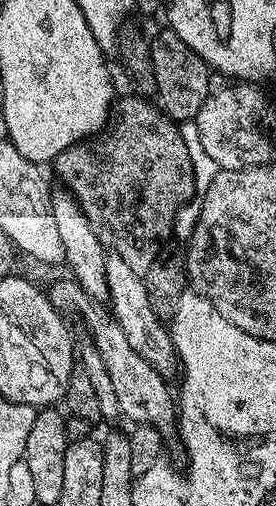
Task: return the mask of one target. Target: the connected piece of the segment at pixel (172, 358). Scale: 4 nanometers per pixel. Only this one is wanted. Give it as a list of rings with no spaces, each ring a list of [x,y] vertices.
[[[112,253],[108,255],[106,261],[106,281],[108,282],[107,302],[112,303],[110,314],[120,324],[122,333],[126,333],[126,341],[130,341],[134,353],[150,361],[152,368],[160,375],[175,376],[178,371],[178,360],[172,344],[172,333],[166,326],[165,320],[159,319],[151,308],[150,297],[142,276],[134,273],[134,269],[130,269],[130,265],[122,261],[122,257]]]

